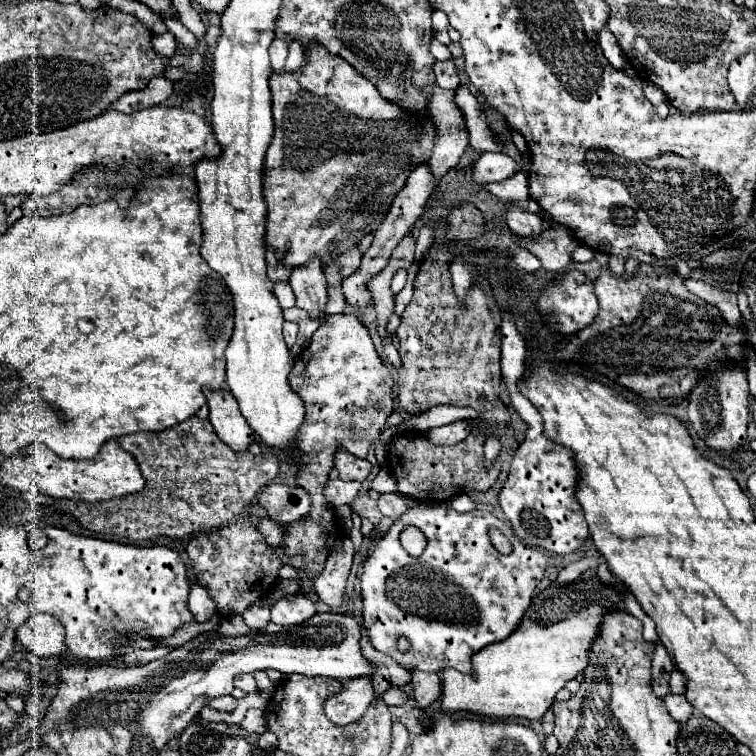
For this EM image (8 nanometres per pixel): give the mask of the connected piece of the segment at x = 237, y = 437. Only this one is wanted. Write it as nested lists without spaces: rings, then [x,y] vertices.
[[[204,388],[204,396],[210,408],[210,422],[218,434],[218,438],[228,444],[234,452],[242,452],[254,440],[254,432],[248,422],[242,418],[238,404],[228,388],[212,390]]]

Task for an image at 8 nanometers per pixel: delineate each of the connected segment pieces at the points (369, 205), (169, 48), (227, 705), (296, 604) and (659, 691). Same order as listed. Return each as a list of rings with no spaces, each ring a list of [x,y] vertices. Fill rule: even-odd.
[[[310,46],[308,52],[304,54],[304,60],[306,60],[306,66],[302,68],[302,72],[282,72],[282,74],[270,76],[274,136],[272,136],[272,142],[268,146],[268,170],[264,172],[264,200],[268,204],[266,244],[272,246],[278,256],[284,256],[284,264],[290,268],[302,266],[314,256],[322,258],[322,262],[338,260],[338,256],[342,252],[346,252],[348,248],[356,246],[362,240],[362,236],[374,232],[382,224],[394,196],[406,186],[408,174],[414,170],[414,166],[428,164],[428,160],[432,156],[432,148],[434,148],[434,138],[436,138],[436,128],[434,128],[432,116],[428,112],[412,114],[412,112],[406,112],[404,108],[396,106],[396,104],[388,102],[386,98],[380,96],[380,92],[376,90],[374,84],[370,84],[362,74],[358,74],[346,60],[342,60],[338,56],[330,56],[324,50],[324,46]],[[286,242],[292,244],[290,250],[286,250]]]
[[[164,32],[162,36],[154,36],[154,48],[158,54],[162,56],[174,56],[174,50],[176,50],[176,40],[170,32]]]
[[[222,696],[222,698],[214,698],[214,700],[210,700],[208,706],[216,708],[216,710],[226,710],[226,712],[228,712],[228,710],[236,710],[238,700],[232,698],[232,696]]]
[[[296,594],[296,596],[290,596],[288,600],[280,600],[272,608],[272,622],[282,626],[294,626],[294,624],[302,624],[314,614],[316,614],[316,606],[306,596]]]
[[[656,644],[654,660],[652,660],[652,690],[658,698],[664,698],[666,694],[670,694],[668,678],[670,678],[672,670],[674,670],[672,658],[668,656],[668,652],[664,650],[662,644]]]

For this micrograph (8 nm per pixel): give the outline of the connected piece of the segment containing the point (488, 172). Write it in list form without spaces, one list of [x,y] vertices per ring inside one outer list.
[[[486,152],[476,160],[472,174],[478,184],[488,184],[488,182],[500,182],[510,178],[514,168],[516,168],[516,162],[508,154]]]

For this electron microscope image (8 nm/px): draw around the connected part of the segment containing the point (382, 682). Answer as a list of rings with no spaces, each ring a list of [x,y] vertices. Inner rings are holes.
[[[364,634],[364,638],[360,640],[360,646],[362,646],[362,652],[366,654],[366,658],[370,658],[374,662],[374,674],[372,674],[372,684],[374,684],[374,696],[376,698],[382,698],[382,694],[390,688],[390,686],[406,686],[412,678],[412,674],[398,666],[392,658],[388,658],[386,654],[374,650],[370,646],[370,640],[368,636]]]

